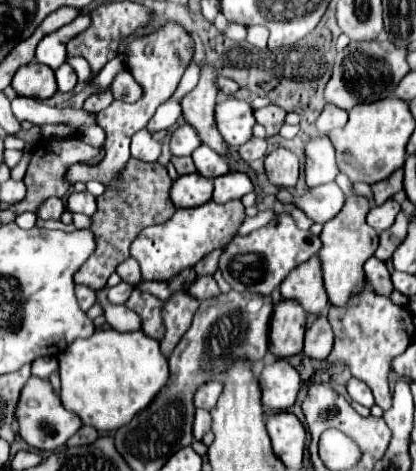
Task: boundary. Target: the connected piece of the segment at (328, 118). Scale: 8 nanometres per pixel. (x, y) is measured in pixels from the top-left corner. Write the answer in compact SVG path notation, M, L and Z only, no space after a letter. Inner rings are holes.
M328 103L328 105L324 107L324 111L320 113L320 117L318 117L318 121L316 121L316 127L318 127L320 133L326 135L328 131L332 131L332 129L336 129L336 127L344 127L346 121L348 121L348 113L346 113L344 109L334 107L332 103Z

